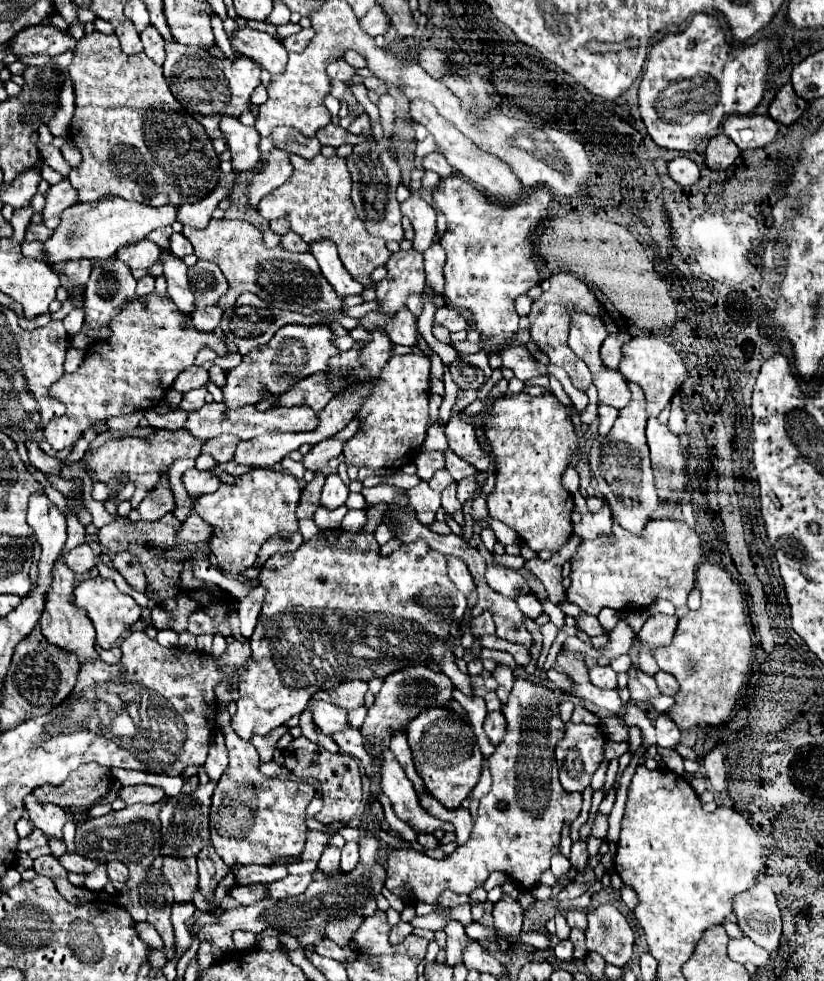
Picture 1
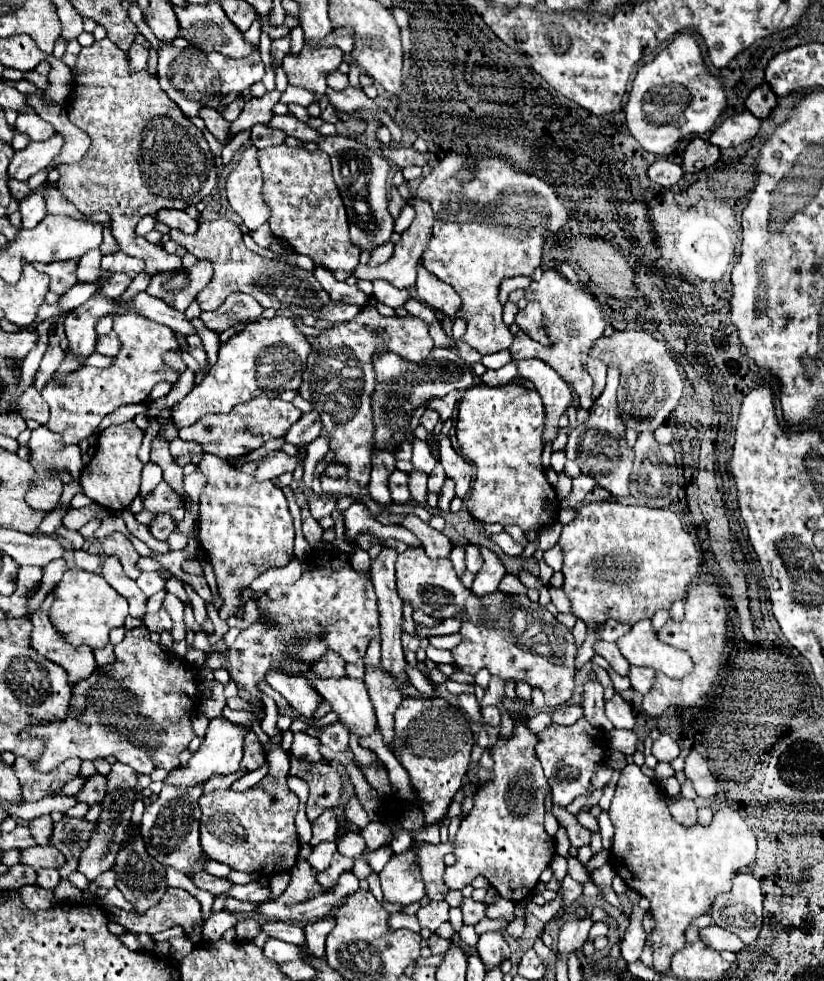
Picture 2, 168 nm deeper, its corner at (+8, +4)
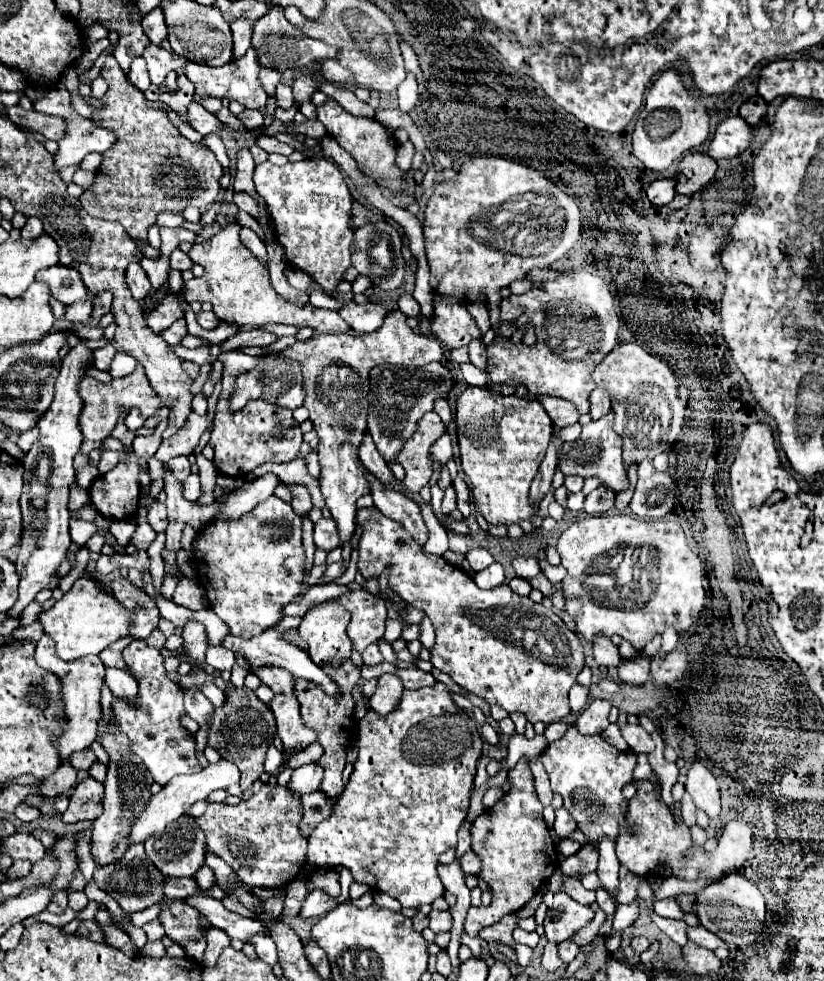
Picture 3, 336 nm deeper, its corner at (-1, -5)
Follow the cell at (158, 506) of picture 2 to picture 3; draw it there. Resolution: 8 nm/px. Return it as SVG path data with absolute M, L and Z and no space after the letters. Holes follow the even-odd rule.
M152 502L148 506L146 518L148 518L148 524L152 526L154 532L164 532L166 530L166 524L168 524L168 520L166 520L166 506L162 502Z

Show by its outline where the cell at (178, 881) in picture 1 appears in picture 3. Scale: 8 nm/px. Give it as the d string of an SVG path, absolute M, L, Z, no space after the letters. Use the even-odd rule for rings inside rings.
M174 900L170 906L166 906L166 912L158 914L166 936L170 936L176 944L180 944L186 950L188 958L200 960L206 948L206 940L196 942L194 938L200 934L200 914L194 912L192 906L188 906L182 900Z

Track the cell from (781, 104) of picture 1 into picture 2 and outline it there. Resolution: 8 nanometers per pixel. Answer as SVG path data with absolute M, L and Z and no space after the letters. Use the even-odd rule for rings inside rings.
M763 83L763 85L759 85L759 87L755 87L751 91L751 95L747 97L745 105L747 105L747 109L751 113L755 113L755 117L765 119L777 107L777 95L773 93L773 89L767 83Z

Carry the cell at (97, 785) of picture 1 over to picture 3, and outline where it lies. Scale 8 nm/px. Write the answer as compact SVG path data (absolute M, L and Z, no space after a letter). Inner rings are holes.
M66 764L66 766L60 766L50 778L46 778L44 784L38 786L38 788L40 788L42 796L54 798L54 796L58 796L58 794L74 788L76 782L78 782L78 780L76 780L76 770Z

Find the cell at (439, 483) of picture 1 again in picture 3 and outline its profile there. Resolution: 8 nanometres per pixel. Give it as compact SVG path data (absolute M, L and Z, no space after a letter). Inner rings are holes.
M428 412L418 420L418 430L406 440L404 448L396 456L398 464L406 470L402 484L410 492L418 492L432 478L432 462L430 462L430 446L446 432L440 416L436 412Z

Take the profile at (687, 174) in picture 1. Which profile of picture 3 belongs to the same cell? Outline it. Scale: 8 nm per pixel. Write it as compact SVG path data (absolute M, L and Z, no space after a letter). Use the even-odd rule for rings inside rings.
M658 178L646 190L646 196L652 206L666 206L674 198L674 194L674 178Z

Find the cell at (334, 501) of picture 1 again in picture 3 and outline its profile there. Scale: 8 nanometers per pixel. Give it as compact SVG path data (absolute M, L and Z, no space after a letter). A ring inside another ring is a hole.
M322 518L314 524L314 544L318 550L330 552L338 546L338 532L334 530L334 520L332 518Z

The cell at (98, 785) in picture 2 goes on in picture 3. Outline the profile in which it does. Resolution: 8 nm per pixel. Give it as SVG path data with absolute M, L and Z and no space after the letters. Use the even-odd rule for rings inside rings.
M86 778L76 784L68 810L62 814L62 822L80 822L80 820L96 820L102 814L102 784L94 778Z

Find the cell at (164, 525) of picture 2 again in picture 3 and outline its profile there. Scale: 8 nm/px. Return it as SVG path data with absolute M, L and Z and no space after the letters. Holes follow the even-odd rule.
M144 518L144 522L140 522L138 524L138 528L136 528L136 532L132 534L132 546L136 546L138 550L148 550L148 546L154 542L154 538L156 538L156 532L154 530L150 530L150 524L146 522L146 518Z

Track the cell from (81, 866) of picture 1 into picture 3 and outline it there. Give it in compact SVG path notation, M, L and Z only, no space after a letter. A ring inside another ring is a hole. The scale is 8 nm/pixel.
M14 860L14 864L6 870L6 880L16 880L16 878L24 878L30 872L32 864L26 860Z

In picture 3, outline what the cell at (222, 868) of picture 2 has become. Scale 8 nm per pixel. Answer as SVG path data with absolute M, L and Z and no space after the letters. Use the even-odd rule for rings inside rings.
M202 866L200 872L194 874L194 882L200 890L206 890L210 886L214 886L214 872L208 868L208 866Z

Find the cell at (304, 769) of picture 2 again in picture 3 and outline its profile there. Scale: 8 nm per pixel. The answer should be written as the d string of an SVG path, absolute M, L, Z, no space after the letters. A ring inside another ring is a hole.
M316 790L314 794L306 794L306 798L302 798L302 820L298 828L304 838L308 838L308 834L314 830L318 822L322 822L322 818L328 818L332 806L334 800L326 798L320 790Z

